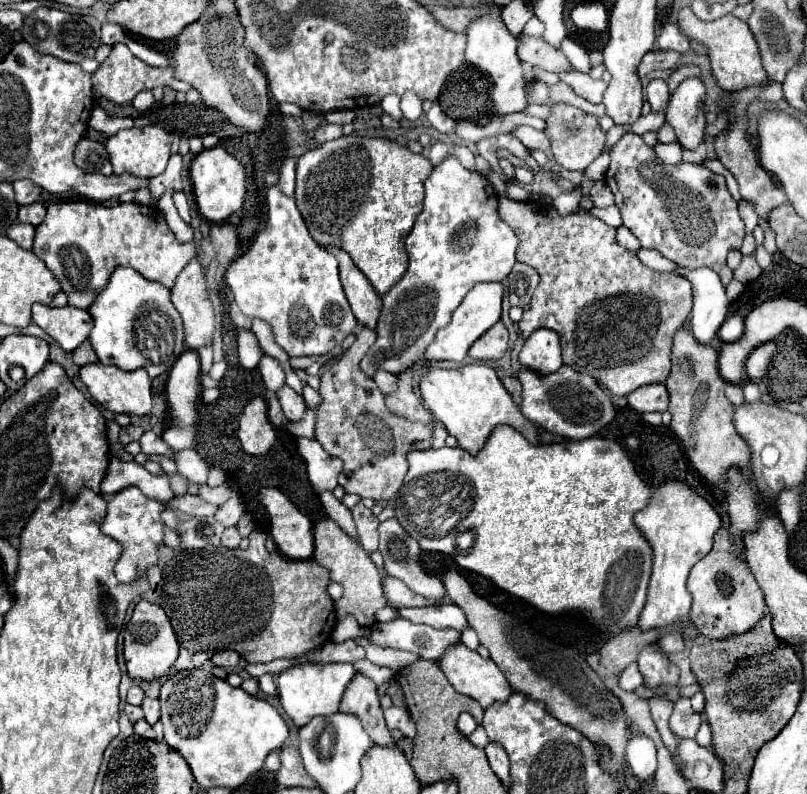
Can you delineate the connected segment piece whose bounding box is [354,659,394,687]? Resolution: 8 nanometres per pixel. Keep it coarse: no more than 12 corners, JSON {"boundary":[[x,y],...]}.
{"boundary":[[368,659],[354,663],[378,687],[394,677],[388,667],[378,667]]}

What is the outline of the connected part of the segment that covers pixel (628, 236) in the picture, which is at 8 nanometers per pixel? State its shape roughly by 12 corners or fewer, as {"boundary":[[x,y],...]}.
{"boundary":[[618,227],[618,243],[630,253],[638,253],[638,239]]}

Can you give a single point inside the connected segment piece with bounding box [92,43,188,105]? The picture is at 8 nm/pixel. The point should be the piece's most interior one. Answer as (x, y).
(121, 77)

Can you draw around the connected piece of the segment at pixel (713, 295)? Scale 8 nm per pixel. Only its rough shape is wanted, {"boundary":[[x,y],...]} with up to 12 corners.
{"boundary":[[706,267],[682,269],[694,289],[692,333],[712,343],[730,303],[720,277]]}

